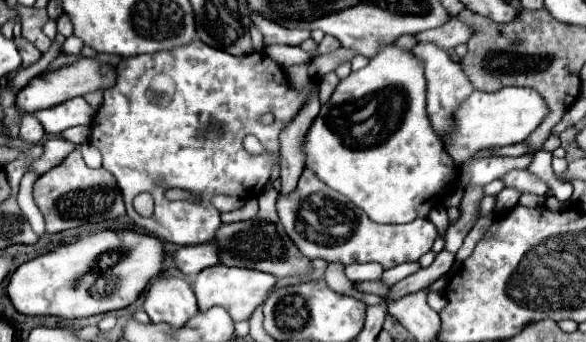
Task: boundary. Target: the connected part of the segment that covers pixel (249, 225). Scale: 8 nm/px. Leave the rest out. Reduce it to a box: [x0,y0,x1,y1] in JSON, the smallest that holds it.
[213,187,313,279]

